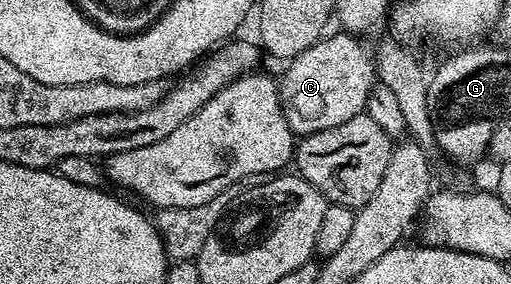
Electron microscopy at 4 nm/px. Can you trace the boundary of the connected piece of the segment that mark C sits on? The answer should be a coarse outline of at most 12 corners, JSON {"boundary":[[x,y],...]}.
{"boundary":[[322,36],[279,77],[294,135],[362,116],[375,57]]}

